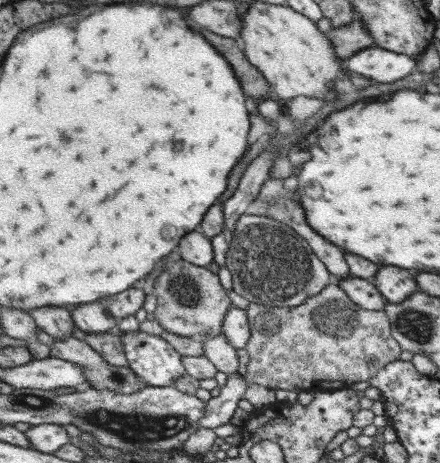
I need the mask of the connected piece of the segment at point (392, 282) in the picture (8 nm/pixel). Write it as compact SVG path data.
M379 268L379 274L375 274L375 280L372 281L374 287L386 298L391 304L403 302L405 297L411 295L415 290L413 276L407 270L401 268Z

